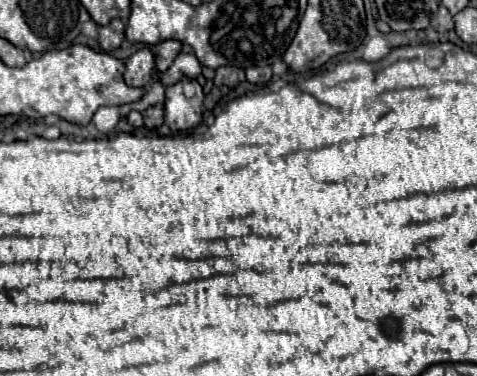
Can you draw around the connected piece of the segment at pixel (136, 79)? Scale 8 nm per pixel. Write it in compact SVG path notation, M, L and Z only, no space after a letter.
M148 48L138 50L126 60L124 80L128 86L146 86L154 74L154 54Z

